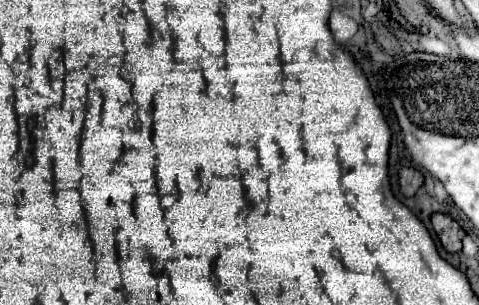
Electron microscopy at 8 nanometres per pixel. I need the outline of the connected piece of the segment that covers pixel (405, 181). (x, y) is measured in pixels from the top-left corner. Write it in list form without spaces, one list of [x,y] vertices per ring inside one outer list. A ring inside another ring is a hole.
[[[401,168],[399,178],[401,178],[401,194],[403,194],[405,198],[415,196],[417,190],[421,188],[421,184],[423,184],[423,176],[421,176],[421,172],[415,170],[415,168]]]

